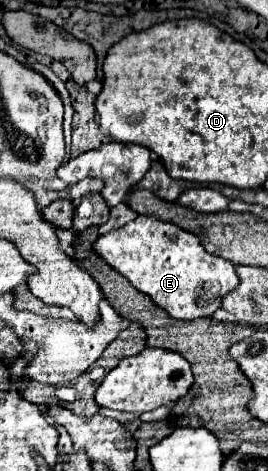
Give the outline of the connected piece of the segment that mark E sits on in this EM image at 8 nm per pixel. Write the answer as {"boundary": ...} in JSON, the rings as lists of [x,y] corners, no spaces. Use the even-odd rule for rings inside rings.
{"boundary":[[[139,215],[127,225],[101,235],[93,243],[93,249],[135,289],[149,295],[155,305],[175,319],[189,321],[197,317],[211,317],[221,305],[221,299],[239,285],[235,265],[231,261],[207,253],[201,247],[199,237],[193,233],[151,215]]]}

